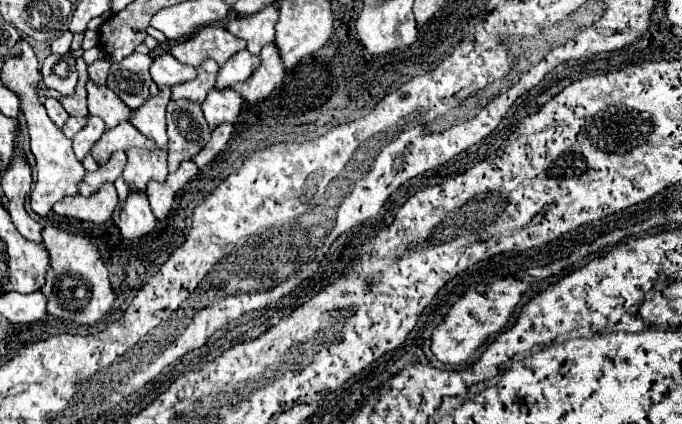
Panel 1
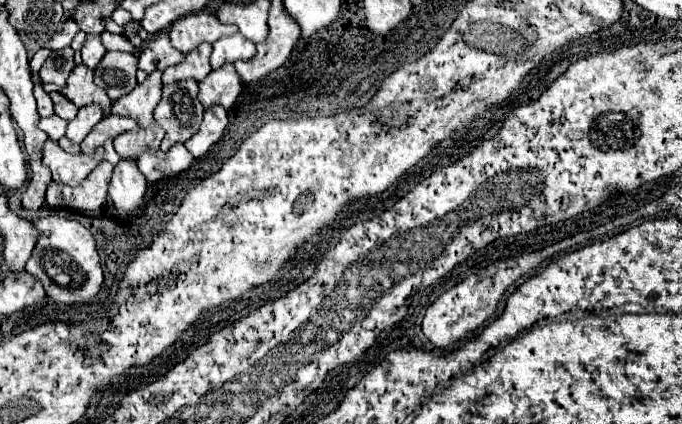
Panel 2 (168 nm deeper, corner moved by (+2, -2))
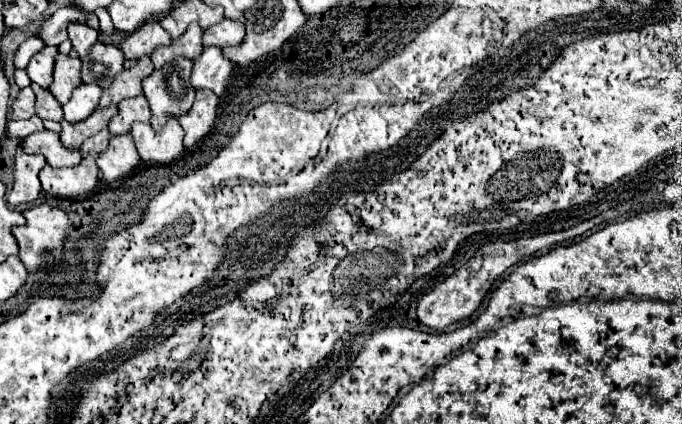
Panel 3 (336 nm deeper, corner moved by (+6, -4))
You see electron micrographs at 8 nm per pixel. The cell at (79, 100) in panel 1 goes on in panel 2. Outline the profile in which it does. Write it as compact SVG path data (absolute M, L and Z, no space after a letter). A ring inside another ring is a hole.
M51 92L49 96L51 96L53 104L55 104L55 114L59 118L65 118L65 120L73 120L75 118L79 108L73 102L69 102L69 98L63 98L63 94L59 94L59 92Z

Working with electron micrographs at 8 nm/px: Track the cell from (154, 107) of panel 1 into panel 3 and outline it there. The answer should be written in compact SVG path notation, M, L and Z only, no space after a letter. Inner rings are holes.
M141 56L135 66L125 68L123 72L119 72L119 76L115 76L115 82L111 82L111 88L103 90L103 96L99 98L99 104L105 108L111 102L119 104L123 98L133 98L143 94L141 88L141 80L145 76L149 76L153 72L153 64L149 56Z

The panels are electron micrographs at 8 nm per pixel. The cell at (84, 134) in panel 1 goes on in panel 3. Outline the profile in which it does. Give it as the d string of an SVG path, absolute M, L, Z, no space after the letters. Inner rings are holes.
M97 84L77 86L75 92L71 94L71 100L67 102L67 106L63 106L65 120L71 124L85 120L99 106L99 96L101 96L101 88Z

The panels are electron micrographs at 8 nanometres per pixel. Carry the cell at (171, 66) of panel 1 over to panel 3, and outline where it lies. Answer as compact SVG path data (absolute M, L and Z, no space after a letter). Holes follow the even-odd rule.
M147 20L147 24L139 28L139 32L131 32L129 36L125 36L119 42L119 48L125 54L125 58L137 60L139 56L151 56L155 46L169 44L169 40L169 32L163 30L157 20Z

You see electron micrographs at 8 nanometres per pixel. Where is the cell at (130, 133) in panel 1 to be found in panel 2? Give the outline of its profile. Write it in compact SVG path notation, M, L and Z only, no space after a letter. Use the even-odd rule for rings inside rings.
M109 114L91 130L91 134L87 134L87 138L81 142L81 150L83 150L83 154L85 152L95 154L95 150L99 146L103 146L105 140L113 140L127 130L135 130L135 126L137 126L137 122L131 118L121 118L121 116Z

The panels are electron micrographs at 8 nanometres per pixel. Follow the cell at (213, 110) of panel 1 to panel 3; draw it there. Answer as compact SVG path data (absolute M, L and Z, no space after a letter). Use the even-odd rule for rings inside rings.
M203 48L199 58L193 60L191 84L193 88L207 88L221 96L227 88L231 70L231 60L227 60L219 48Z

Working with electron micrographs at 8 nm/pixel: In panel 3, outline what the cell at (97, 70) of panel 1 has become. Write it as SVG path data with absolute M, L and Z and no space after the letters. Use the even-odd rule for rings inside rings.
M69 24L67 34L81 58L87 56L91 52L91 46L97 42L97 30L89 28L87 24Z

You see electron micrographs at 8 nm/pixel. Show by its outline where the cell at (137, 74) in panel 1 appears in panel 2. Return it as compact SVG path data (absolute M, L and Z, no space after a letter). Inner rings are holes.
M107 52L95 68L95 84L101 86L111 100L129 94L135 86L137 56L127 52Z

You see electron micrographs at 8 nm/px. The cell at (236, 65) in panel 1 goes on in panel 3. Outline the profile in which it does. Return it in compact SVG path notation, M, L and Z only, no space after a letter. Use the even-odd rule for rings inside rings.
M223 18L219 24L213 24L211 28L203 30L203 44L205 46L233 46L243 42L245 38L245 26L231 20L231 18Z

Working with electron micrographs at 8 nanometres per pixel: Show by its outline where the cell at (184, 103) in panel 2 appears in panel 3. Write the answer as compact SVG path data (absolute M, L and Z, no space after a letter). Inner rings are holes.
M181 56L143 78L143 94L149 102L151 126L155 130L163 128L165 114L177 116L191 108L195 100L195 90L189 82L191 66L193 62Z

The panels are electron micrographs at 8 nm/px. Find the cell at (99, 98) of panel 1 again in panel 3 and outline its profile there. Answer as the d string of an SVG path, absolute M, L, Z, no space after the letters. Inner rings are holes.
M57 52L55 68L53 68L53 84L49 86L49 90L61 104L67 104L73 88L77 84L81 84L79 70L81 70L81 60L79 58L71 58L67 54Z

